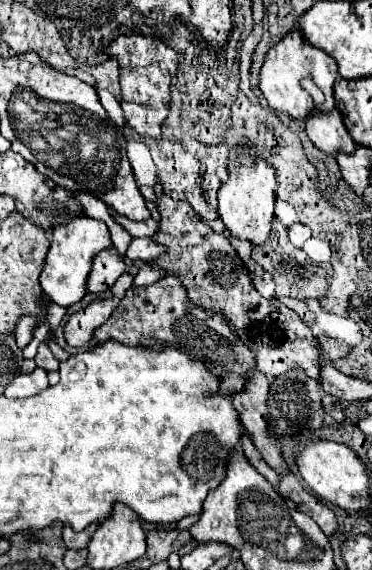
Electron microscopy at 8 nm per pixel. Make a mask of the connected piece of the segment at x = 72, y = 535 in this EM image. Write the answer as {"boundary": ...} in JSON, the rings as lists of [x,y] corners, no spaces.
{"boundary":[[[65,525],[65,527],[63,527],[63,541],[65,541],[65,545],[67,545],[69,549],[81,551],[81,549],[85,549],[85,547],[89,545],[95,529],[97,529],[97,525],[89,525],[87,529],[83,529],[83,531],[77,533],[77,531],[73,531],[69,525]]]}

